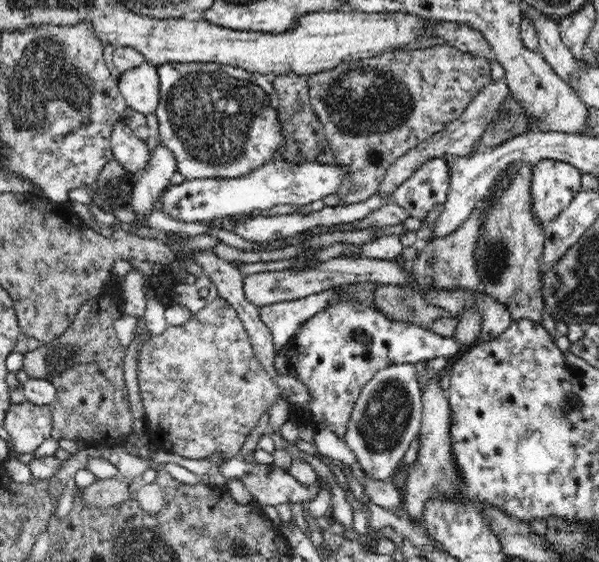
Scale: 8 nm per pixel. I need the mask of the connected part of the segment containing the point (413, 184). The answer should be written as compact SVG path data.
M443 157L428 158L393 191L394 203L404 208L410 217L424 220L434 205L443 204L447 200L450 178L448 164Z

